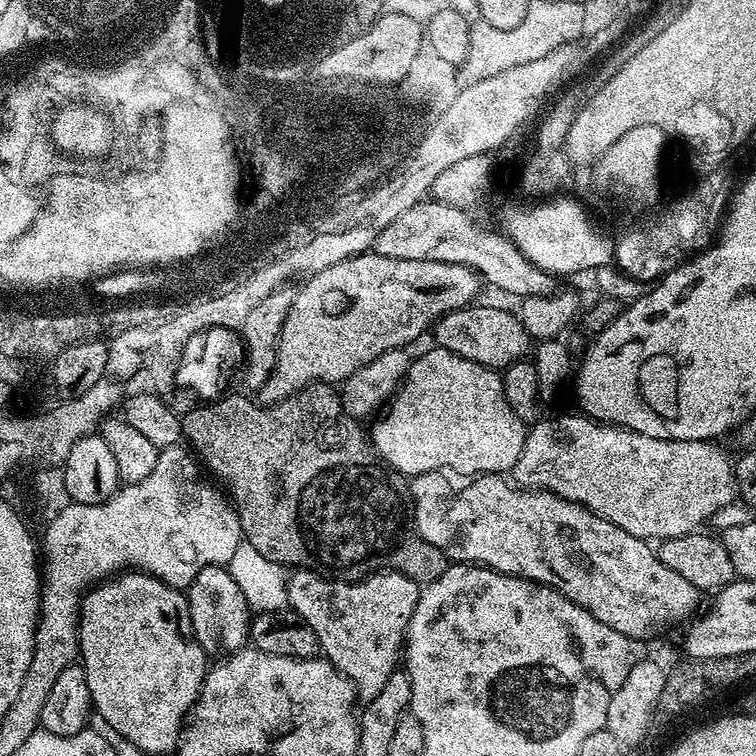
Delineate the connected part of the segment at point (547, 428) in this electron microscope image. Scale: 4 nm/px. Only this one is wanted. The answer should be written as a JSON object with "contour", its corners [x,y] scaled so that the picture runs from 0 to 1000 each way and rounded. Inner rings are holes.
{"contour":[[[771,548],[761,549],[735,550],[731,556],[716,553],[697,567],[693,578],[693,589],[690,590],[690,601],[685,606],[680,620],[680,635],[687,644],[700,648],[731,651],[734,656],[741,656],[745,661],[769,667],[771,672],[778,672],[788,683],[795,683],[807,690],[812,690],[812,696],[828,701],[828,706],[839,706],[845,714],[856,714],[858,717],[885,714],[893,709],[906,709],[914,704],[930,700],[933,697],[930,693],[935,694],[940,689],[942,681],[950,675],[955,675],[955,669],[967,667],[975,660],[976,636],[974,634],[970,604],[963,604],[952,593],[942,593],[947,590],[943,590],[940,586],[930,582],[854,579],[854,574],[844,574],[843,571],[833,570],[831,566],[816,566],[807,561],[796,561],[792,556],[783,556]]]}

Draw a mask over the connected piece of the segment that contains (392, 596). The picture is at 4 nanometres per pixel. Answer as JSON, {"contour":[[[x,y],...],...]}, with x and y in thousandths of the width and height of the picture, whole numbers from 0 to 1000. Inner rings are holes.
{"contour":[[[392,754],[381,763],[381,804],[393,810],[418,835],[423,862],[470,907],[472,922],[485,929],[511,907],[511,899],[530,877],[540,824],[548,812],[548,802],[553,802],[556,779],[557,774],[550,769],[522,754],[504,754],[464,770],[435,767],[419,757]]]}

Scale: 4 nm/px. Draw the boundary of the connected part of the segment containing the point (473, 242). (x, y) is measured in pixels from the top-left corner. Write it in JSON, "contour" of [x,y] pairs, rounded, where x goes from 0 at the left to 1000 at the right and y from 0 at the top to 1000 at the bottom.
{"contour":[[[562,262],[503,307],[495,331],[508,340],[534,341],[537,345],[585,345],[616,351],[634,361],[644,377],[647,374],[688,397],[696,393],[730,392],[739,385],[737,366],[704,349],[659,303],[643,302],[623,286],[618,276]]]}

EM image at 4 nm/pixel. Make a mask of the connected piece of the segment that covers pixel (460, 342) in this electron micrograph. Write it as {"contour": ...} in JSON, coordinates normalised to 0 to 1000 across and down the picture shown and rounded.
{"contour":[[[630,406],[608,407],[603,413],[591,413],[589,418],[583,418],[574,430],[575,459],[603,466],[622,479],[632,479],[652,489],[673,487],[680,478],[694,475],[700,470],[701,446],[681,411]]]}

